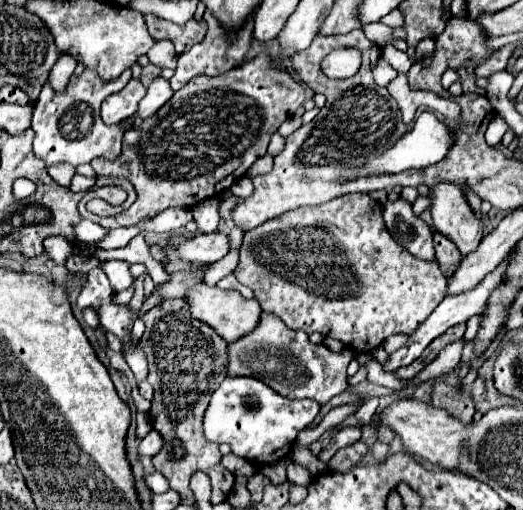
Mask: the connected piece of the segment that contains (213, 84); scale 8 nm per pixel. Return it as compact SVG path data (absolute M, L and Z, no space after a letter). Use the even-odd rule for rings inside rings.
M267 52L221 76L195 76L141 128L123 136L123 156L115 162L93 160L97 176L121 176L131 180L137 200L125 212L99 218L79 206L83 218L103 228L133 226L145 216L155 216L169 206L193 208L205 198L221 194L247 174L251 164L267 152L271 136L281 122L291 118L305 100L305 86L281 70ZM129 160L129 166L123 162Z

